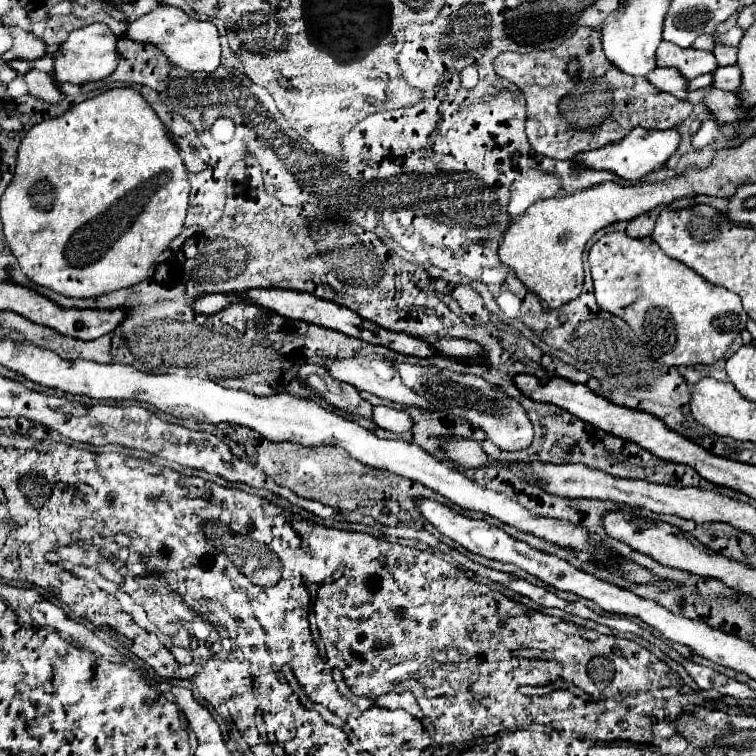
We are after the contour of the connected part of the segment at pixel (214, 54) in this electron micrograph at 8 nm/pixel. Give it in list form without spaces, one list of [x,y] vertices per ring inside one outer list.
[[[160,5],[154,11],[142,15],[140,19],[130,23],[128,37],[136,43],[158,45],[158,49],[166,55],[172,67],[180,67],[188,73],[196,71],[214,73],[220,65],[220,35],[216,25],[212,21],[196,21],[178,7]]]

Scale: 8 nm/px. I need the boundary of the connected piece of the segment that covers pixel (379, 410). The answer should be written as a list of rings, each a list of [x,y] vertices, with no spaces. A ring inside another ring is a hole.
[[[382,405],[374,407],[372,409],[372,421],[380,429],[386,429],[392,433],[404,433],[404,431],[412,429],[412,419],[408,417],[408,413],[392,409],[392,407],[382,407]]]

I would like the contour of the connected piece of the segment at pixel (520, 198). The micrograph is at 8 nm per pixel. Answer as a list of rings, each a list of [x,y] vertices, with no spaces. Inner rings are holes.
[[[532,169],[530,173],[516,179],[510,187],[510,203],[508,203],[508,215],[518,217],[522,215],[534,201],[550,199],[560,193],[560,181],[556,175],[544,173],[540,169]]]

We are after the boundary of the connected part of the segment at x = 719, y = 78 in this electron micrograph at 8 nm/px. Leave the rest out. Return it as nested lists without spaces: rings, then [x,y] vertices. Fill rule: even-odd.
[[[732,65],[732,67],[718,67],[718,69],[714,71],[712,85],[718,87],[718,89],[736,93],[738,87],[740,87],[740,69],[738,69],[738,65]]]

